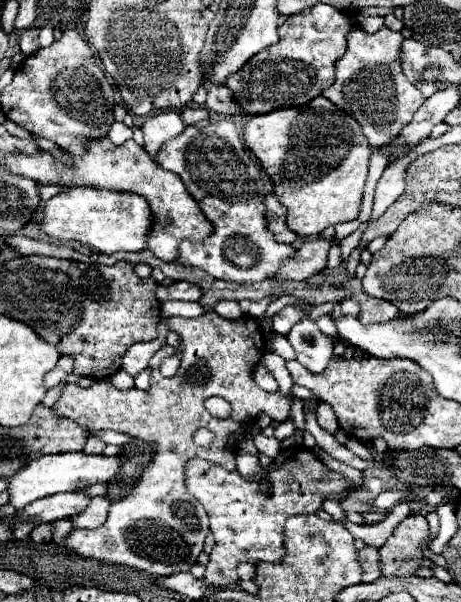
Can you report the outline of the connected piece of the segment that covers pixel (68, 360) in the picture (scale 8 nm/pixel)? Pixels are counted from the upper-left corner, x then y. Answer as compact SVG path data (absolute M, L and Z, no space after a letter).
M62 356L62 358L58 360L56 368L50 370L48 376L44 378L46 386L48 386L48 388L54 388L58 382L62 382L62 380L72 372L72 368L74 368L74 358L72 358L72 356Z

